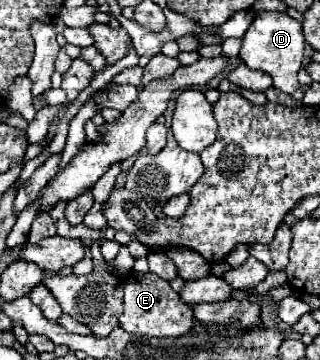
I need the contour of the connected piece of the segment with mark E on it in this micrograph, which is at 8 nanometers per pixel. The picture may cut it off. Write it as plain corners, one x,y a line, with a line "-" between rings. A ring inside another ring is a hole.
132,272
124,282
124,314
118,320
126,332
132,332
138,336
176,338
186,334
192,328
194,314
192,314
192,308
180,300
180,296
170,288
166,280
158,278
152,272
146,272
146,274

